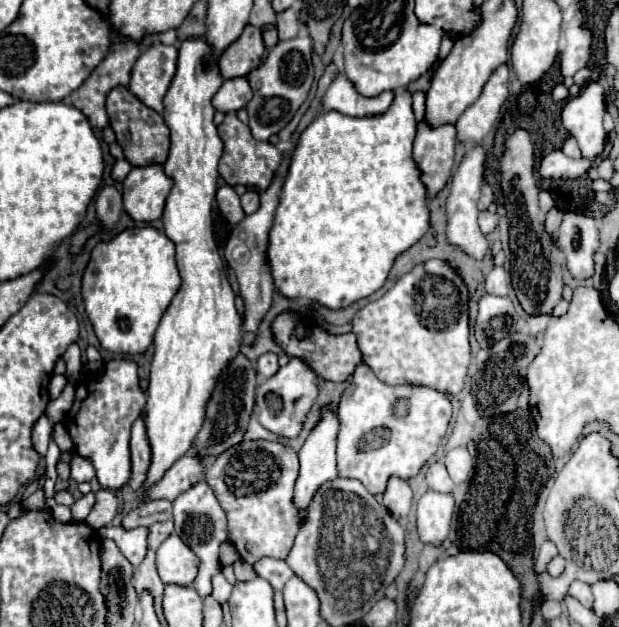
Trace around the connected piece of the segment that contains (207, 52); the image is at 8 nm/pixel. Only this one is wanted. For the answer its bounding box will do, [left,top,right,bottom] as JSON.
[143,37,241,491]

